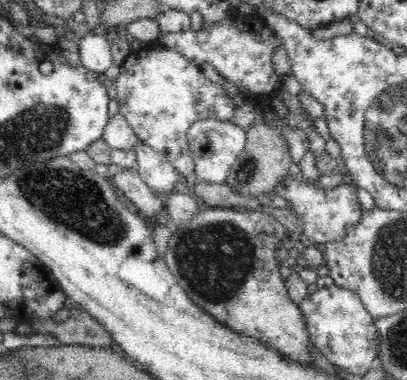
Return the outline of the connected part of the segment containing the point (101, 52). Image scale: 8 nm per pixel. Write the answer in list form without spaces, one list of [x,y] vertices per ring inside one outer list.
[[[83,32],[78,38],[79,58],[88,71],[104,75],[114,64],[110,52],[111,37]]]

